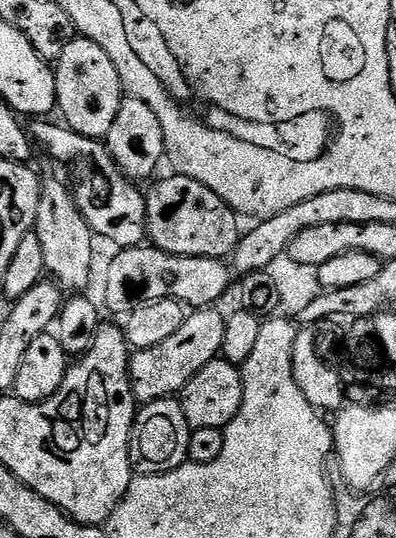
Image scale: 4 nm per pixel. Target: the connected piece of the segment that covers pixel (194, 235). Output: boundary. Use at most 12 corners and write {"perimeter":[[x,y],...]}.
{"perimeter":[[190,177],[154,180],[147,237],[171,255],[232,258],[238,214]]}

